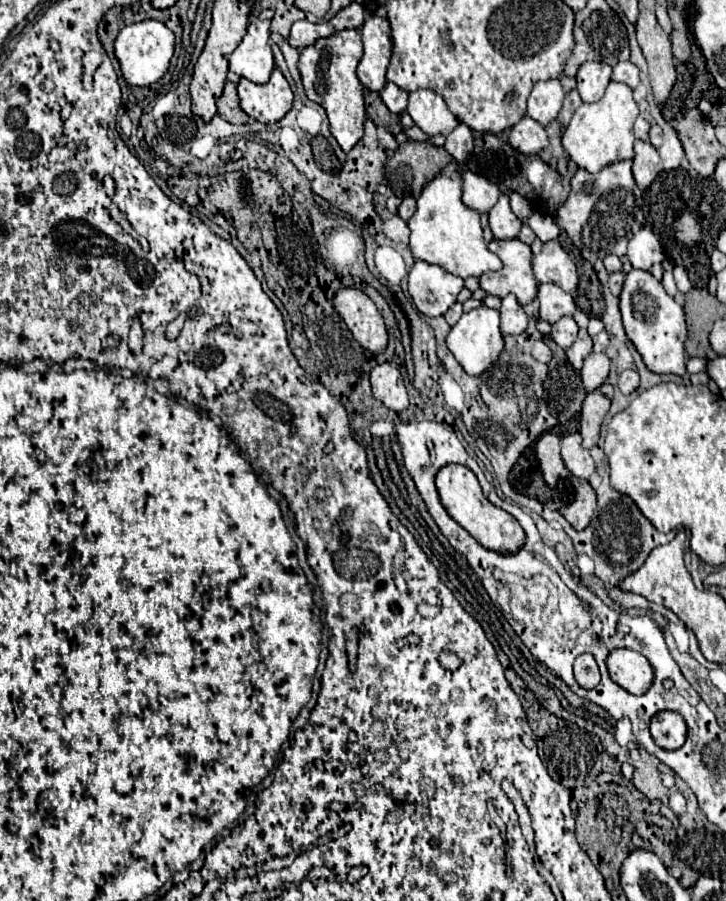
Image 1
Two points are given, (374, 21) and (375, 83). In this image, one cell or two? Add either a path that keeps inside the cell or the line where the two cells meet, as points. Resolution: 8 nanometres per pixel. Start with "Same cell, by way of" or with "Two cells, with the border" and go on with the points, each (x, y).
Same cell, by way of (376, 52)

